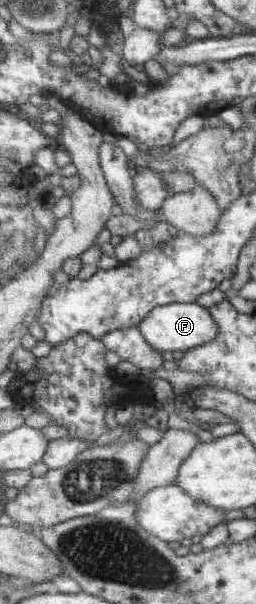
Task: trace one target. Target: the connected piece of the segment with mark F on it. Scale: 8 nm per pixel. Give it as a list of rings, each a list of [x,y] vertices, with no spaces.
[[[173,303],[157,306],[138,325],[138,330],[144,335],[145,341],[157,352],[184,352],[199,347],[215,338],[217,326],[208,311],[197,303]]]

